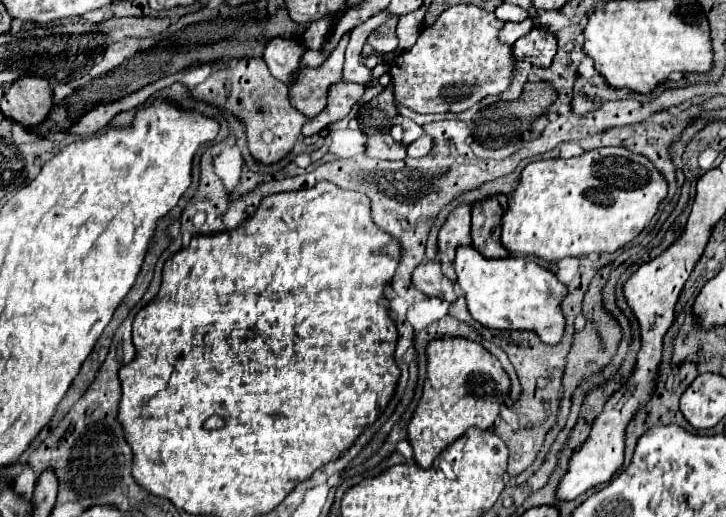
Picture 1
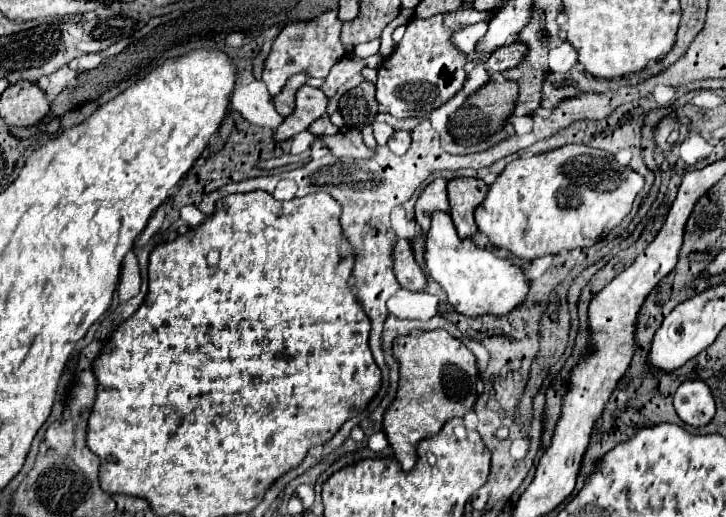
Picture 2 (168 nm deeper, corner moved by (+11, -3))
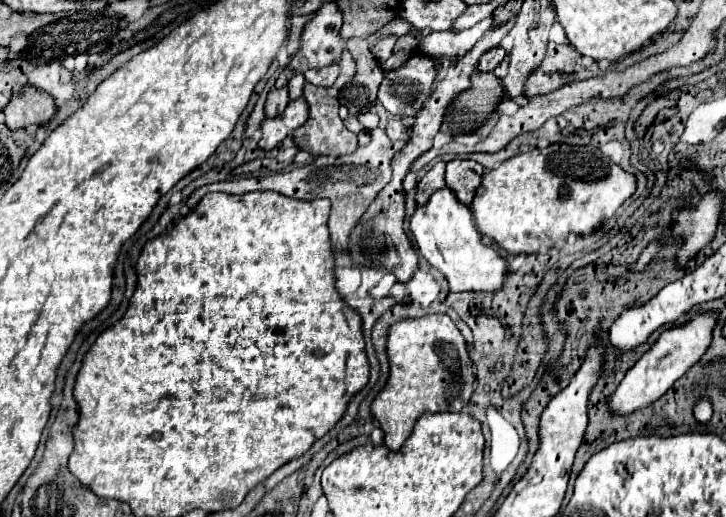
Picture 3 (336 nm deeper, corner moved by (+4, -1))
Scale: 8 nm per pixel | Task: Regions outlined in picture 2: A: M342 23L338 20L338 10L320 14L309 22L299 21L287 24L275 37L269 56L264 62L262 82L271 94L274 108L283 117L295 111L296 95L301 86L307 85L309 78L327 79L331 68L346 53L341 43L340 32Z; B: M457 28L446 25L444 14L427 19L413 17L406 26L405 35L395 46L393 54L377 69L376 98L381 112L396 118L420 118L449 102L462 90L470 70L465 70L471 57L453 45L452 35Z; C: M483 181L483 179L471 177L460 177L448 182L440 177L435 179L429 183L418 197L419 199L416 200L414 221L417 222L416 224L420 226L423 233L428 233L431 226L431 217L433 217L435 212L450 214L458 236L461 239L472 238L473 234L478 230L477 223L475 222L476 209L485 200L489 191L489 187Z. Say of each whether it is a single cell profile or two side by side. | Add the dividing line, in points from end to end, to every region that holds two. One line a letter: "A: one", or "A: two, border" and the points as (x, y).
A: two, border (310, 76), (304, 72), (295, 73), (286, 82), (282, 90), (272, 97)
B: one
C: two, border (448, 182), (446, 184), (446, 191), (450, 213)

